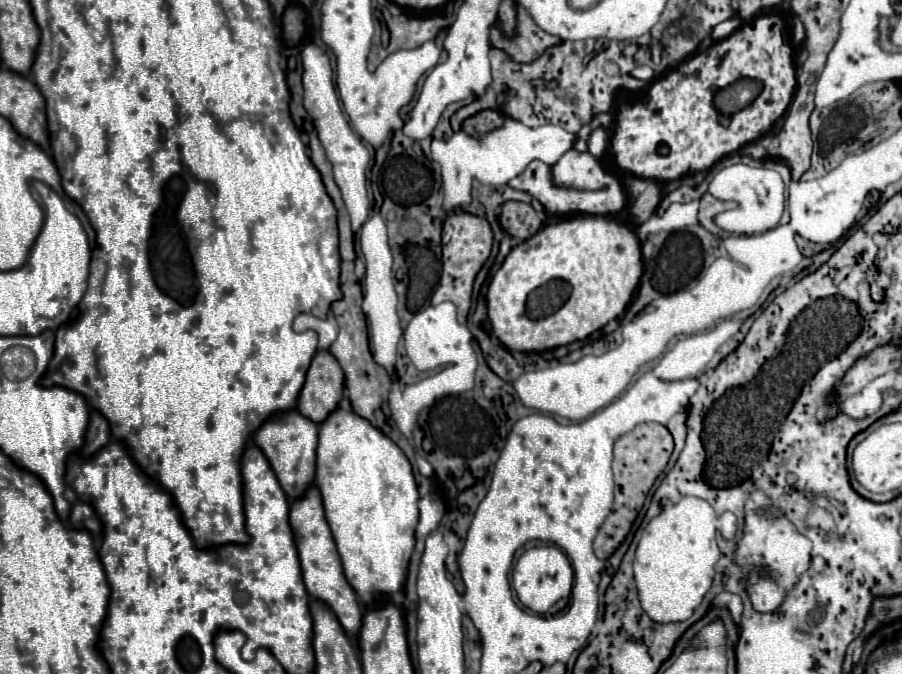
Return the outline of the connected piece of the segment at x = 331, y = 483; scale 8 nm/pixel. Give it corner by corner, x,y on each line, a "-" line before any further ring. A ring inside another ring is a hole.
336,407
318,425
318,447
316,447
316,487
322,493
326,521
332,529
348,583
360,595
362,603
372,603
374,595
390,597
400,591
406,581
408,561
414,549
414,529
418,525
418,489
412,475
410,461
402,449
388,439
382,431
372,427
368,419

